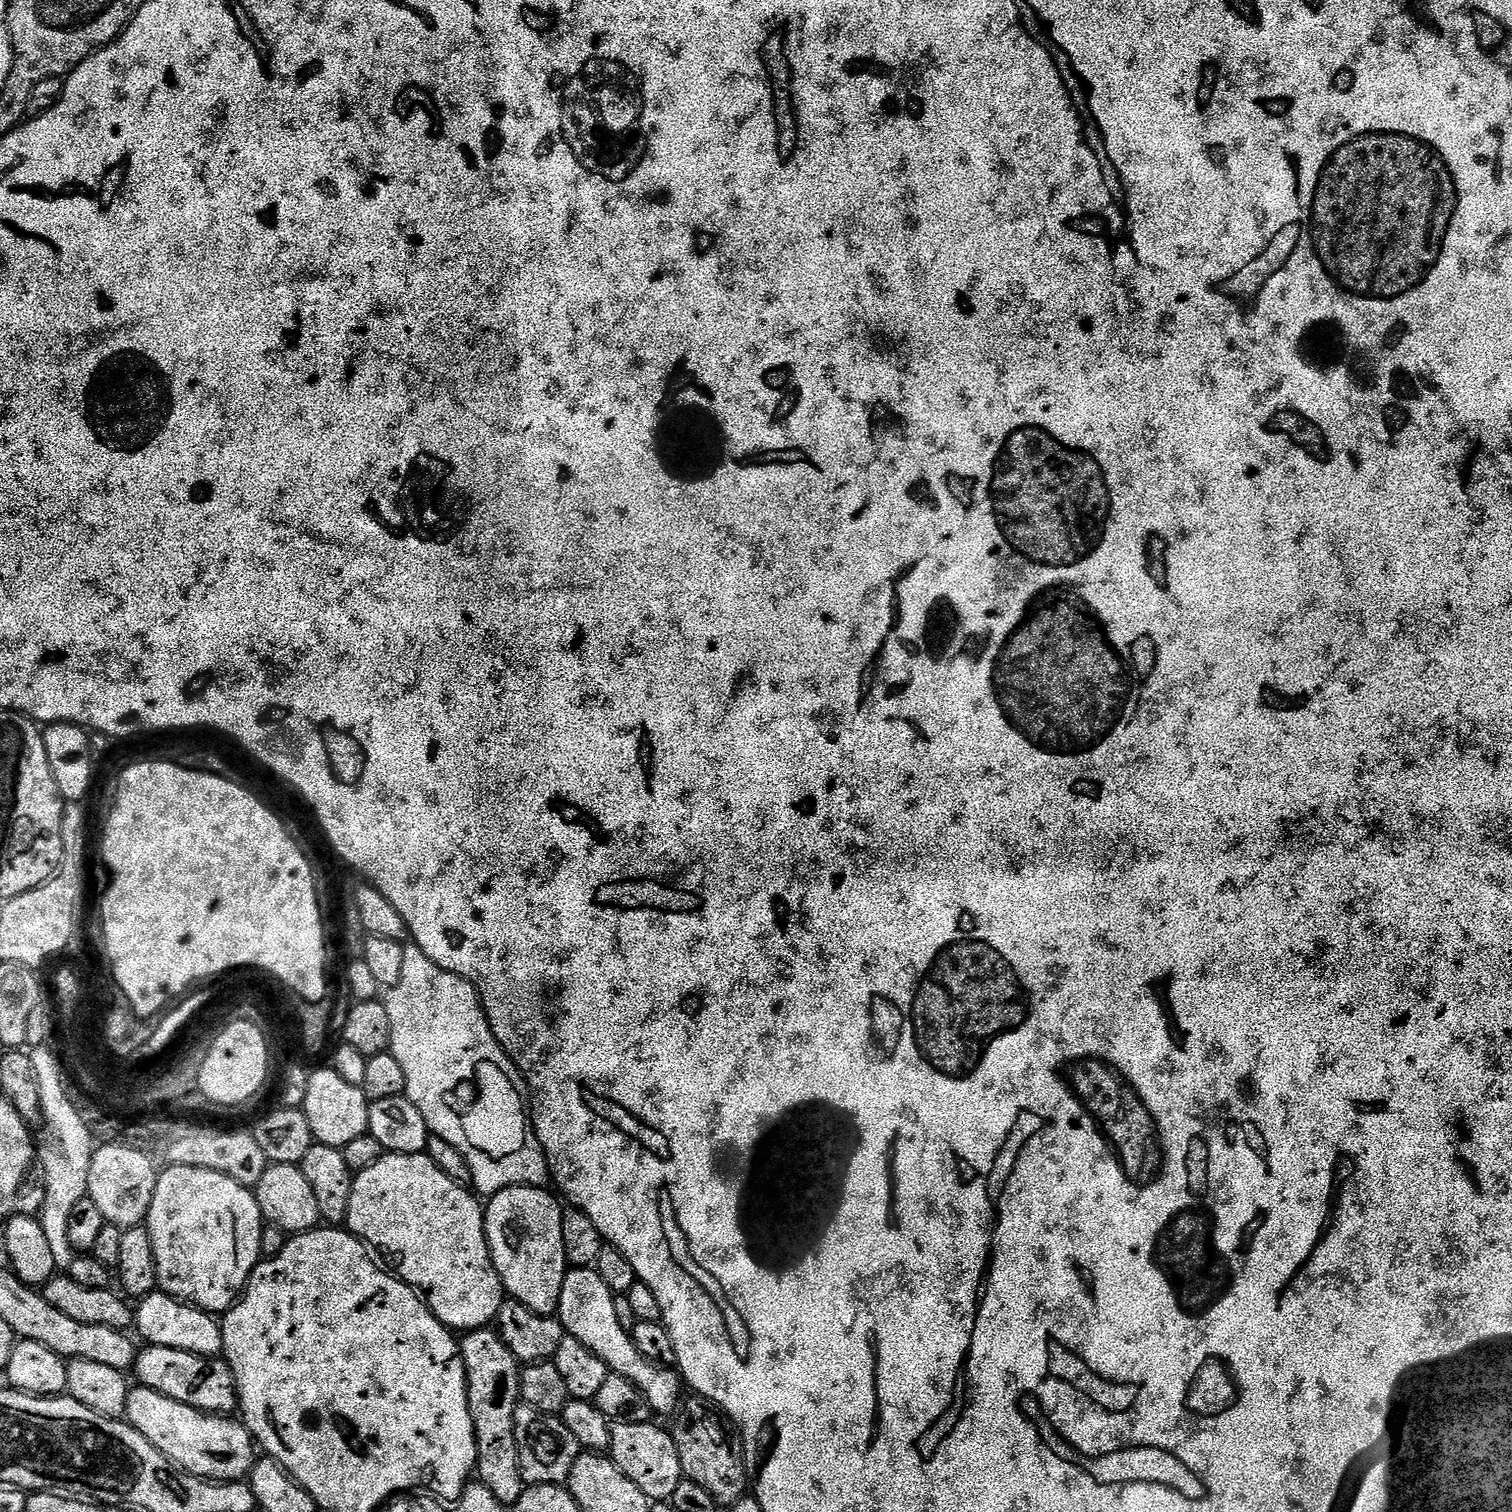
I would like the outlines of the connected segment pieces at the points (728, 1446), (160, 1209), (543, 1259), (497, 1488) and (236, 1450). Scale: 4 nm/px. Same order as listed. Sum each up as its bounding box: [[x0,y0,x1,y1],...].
[[670,1395,750,1506],[146,1164,266,1314],[484,1186,570,1316],[459,1327,525,1506],[124,1386,258,1480]]

